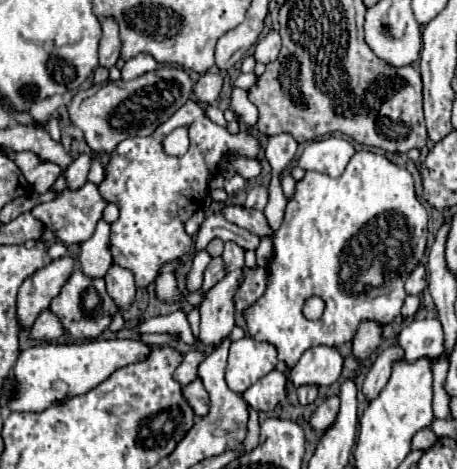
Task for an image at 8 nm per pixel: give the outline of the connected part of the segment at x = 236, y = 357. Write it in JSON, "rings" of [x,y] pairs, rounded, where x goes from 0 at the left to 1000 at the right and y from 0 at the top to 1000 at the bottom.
{"rings":[[[538,716],[503,736],[495,817],[512,838],[530,842],[547,821],[604,787],[606,774],[606,748],[597,736]]]}

